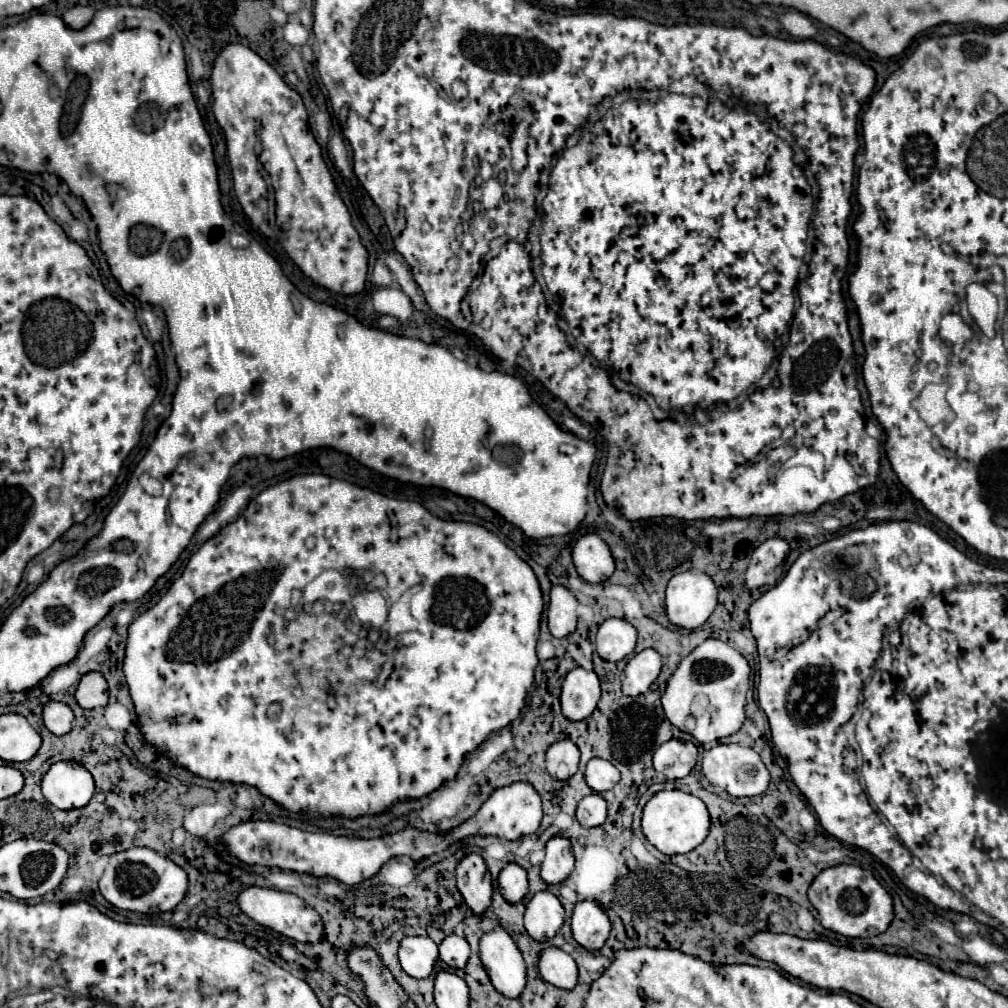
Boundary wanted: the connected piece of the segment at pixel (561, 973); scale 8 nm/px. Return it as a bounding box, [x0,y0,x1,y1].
[538,948,578,990]

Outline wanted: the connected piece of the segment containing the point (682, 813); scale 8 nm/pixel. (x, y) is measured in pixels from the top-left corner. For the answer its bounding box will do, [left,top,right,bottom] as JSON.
[642,790,710,856]

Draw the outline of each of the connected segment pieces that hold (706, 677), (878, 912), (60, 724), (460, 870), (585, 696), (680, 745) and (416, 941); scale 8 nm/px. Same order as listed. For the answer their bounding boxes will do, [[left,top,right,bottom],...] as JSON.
[[662,638,750,742],[808,864,894,938],[42,700,74,736],[456,852,492,914],[562,668,600,720],[654,740,698,780],[398,936,438,978]]

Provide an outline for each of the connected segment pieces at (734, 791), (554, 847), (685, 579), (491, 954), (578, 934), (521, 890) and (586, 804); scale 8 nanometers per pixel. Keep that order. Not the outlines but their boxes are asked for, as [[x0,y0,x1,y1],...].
[[702,744,770,796],[542,836,574,884],[666,570,718,630],[480,924,526,996],[572,900,610,950],[498,862,528,902],[576,794,606,828]]

